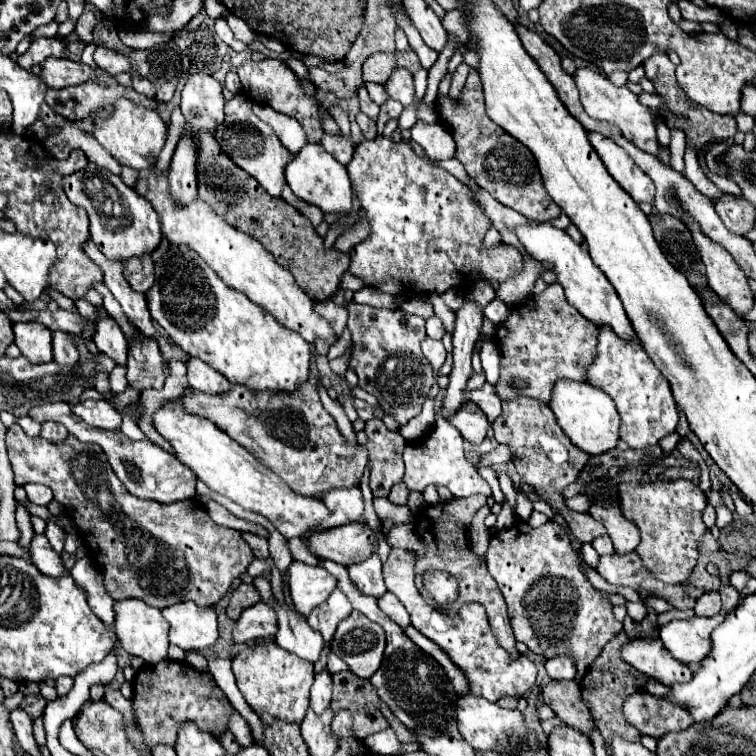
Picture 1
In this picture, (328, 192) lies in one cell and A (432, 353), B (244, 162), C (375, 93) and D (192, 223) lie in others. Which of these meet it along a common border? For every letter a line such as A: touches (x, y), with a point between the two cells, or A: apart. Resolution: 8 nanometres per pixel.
A: apart
B: touches (286, 167)
C: apart
D: apart

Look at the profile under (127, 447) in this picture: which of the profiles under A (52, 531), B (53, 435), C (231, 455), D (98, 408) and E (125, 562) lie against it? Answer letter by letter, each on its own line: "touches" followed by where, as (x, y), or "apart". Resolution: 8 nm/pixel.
A: apart
B: touches (57, 423)
C: touches (185, 466)
D: touches (88, 423)
E: touches (119, 478)

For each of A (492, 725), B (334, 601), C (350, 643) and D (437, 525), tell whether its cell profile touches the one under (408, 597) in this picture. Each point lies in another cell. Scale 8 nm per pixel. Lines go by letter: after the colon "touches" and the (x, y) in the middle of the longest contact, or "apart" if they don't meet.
A: touches (482, 697)
B: apart
C: apart
D: touches (489, 626)

